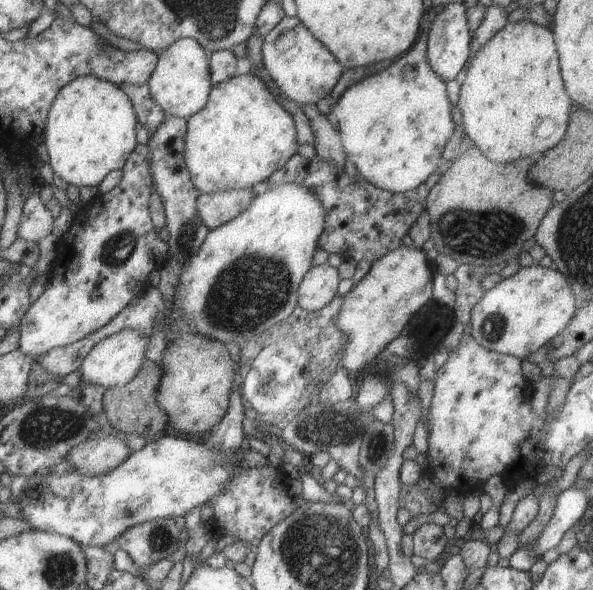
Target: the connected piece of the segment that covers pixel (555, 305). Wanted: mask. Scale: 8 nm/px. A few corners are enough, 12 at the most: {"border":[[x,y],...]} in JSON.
{"border":[[532,264],[471,308],[479,347],[522,360],[569,323],[574,297]]}

